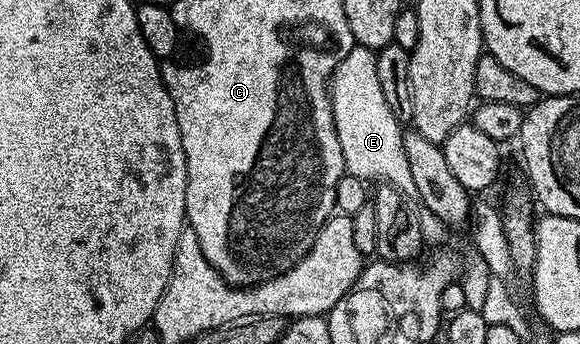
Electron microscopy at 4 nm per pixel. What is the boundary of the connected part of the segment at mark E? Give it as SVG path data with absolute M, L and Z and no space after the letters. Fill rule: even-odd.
M353 46L352 51L334 68L330 93L334 112L334 128L338 132L338 144L342 144L345 171L372 184L387 184L398 188L406 196L415 195L414 179L410 176L410 164L406 160L404 130L400 119L394 116L394 112L390 112L390 104L386 104L382 83L378 81L378 64L375 53L364 46Z

